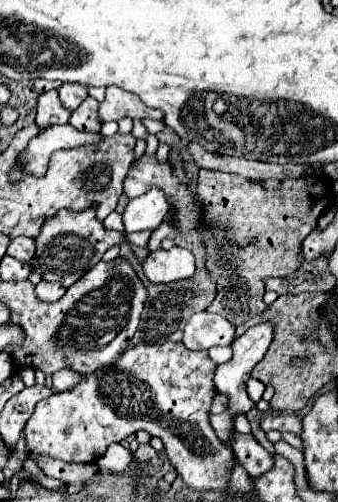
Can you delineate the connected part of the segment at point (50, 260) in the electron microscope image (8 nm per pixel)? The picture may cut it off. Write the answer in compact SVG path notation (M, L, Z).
M61 210L59 218L51 218L51 222L41 228L41 234L35 240L37 254L31 264L37 266L37 272L41 272L43 280L61 282L65 288L69 288L101 260L105 250L119 246L121 242L125 242L125 234L105 230L103 224L95 218L95 210L83 210L79 214Z

